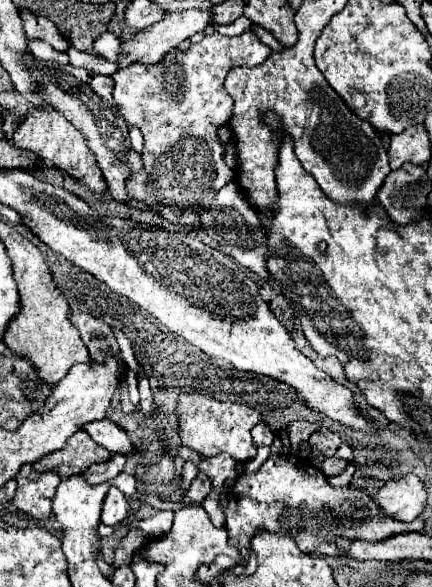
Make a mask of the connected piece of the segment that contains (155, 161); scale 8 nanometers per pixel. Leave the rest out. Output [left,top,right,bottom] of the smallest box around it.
[113,30,271,232]

